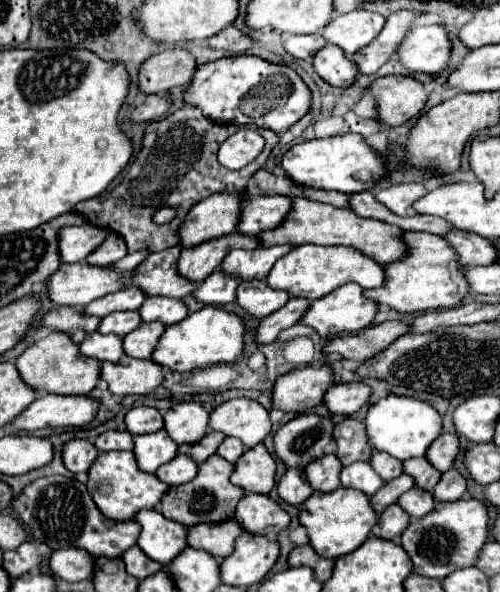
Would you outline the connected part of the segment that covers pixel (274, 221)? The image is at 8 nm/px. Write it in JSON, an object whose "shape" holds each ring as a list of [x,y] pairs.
{"shape":[[[247,195],[237,231],[247,235],[261,235],[263,231],[277,229],[287,219],[291,209],[293,199],[287,195]]]}

